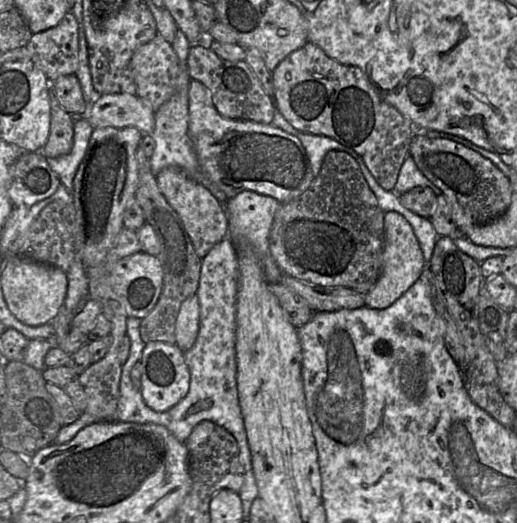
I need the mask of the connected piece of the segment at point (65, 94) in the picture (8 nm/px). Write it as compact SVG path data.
M75 74L61 76L52 82L60 106L71 115L81 115L88 108L81 84Z

